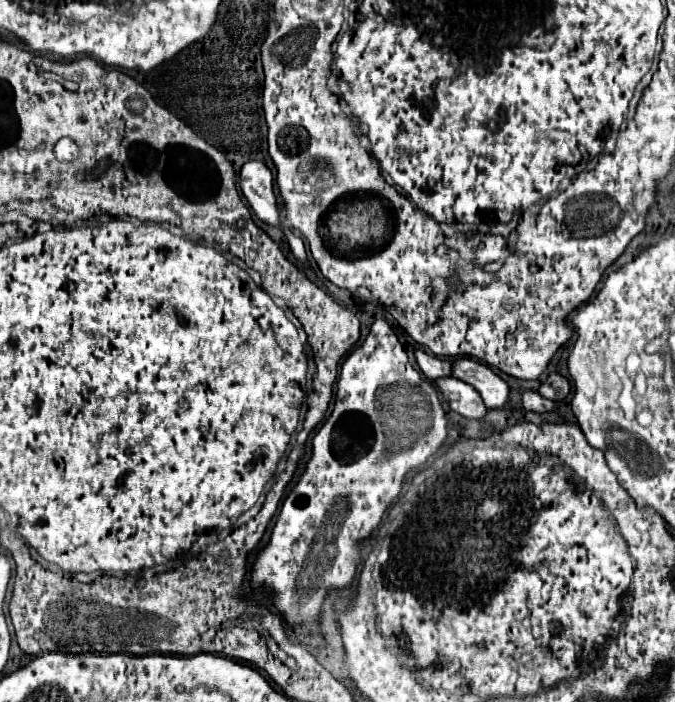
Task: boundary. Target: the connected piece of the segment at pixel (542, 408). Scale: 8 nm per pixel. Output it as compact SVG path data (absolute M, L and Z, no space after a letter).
M524 391L522 393L522 405L526 411L536 411L536 413L546 413L546 411L556 407L554 401L540 397L536 391Z

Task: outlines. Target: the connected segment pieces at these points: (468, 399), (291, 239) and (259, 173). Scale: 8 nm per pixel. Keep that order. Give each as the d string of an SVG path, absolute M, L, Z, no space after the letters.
M442 377L434 383L452 411L460 413L466 419L482 419L486 415L486 405L482 403L482 397L468 383L454 377Z
M284 229L284 233L286 233L286 237L288 237L288 243L290 243L290 249L292 249L294 257L296 257L300 263L306 263L308 259L306 259L306 251L304 251L304 243L302 243L302 239L296 237L294 233L290 233L288 229Z
M248 161L242 165L240 189L260 221L280 225L280 213L276 207L276 195L272 185L272 171L262 161Z

